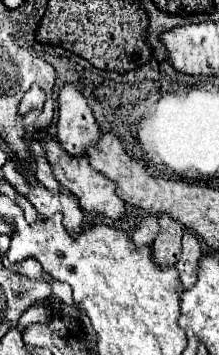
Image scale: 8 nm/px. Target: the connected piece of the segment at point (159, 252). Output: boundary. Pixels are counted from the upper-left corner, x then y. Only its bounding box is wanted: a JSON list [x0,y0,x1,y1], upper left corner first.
[152,216,184,268]

